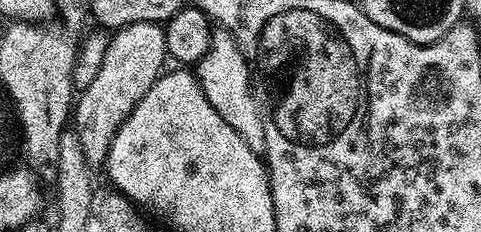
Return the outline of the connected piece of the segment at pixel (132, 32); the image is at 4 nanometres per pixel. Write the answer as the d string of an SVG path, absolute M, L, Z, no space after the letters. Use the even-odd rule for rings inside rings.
M131 23L109 37L103 67L99 67L99 75L95 75L91 87L80 90L71 113L72 124L77 124L75 132L90 167L104 166L119 127L162 77L168 57L165 31L158 23Z

